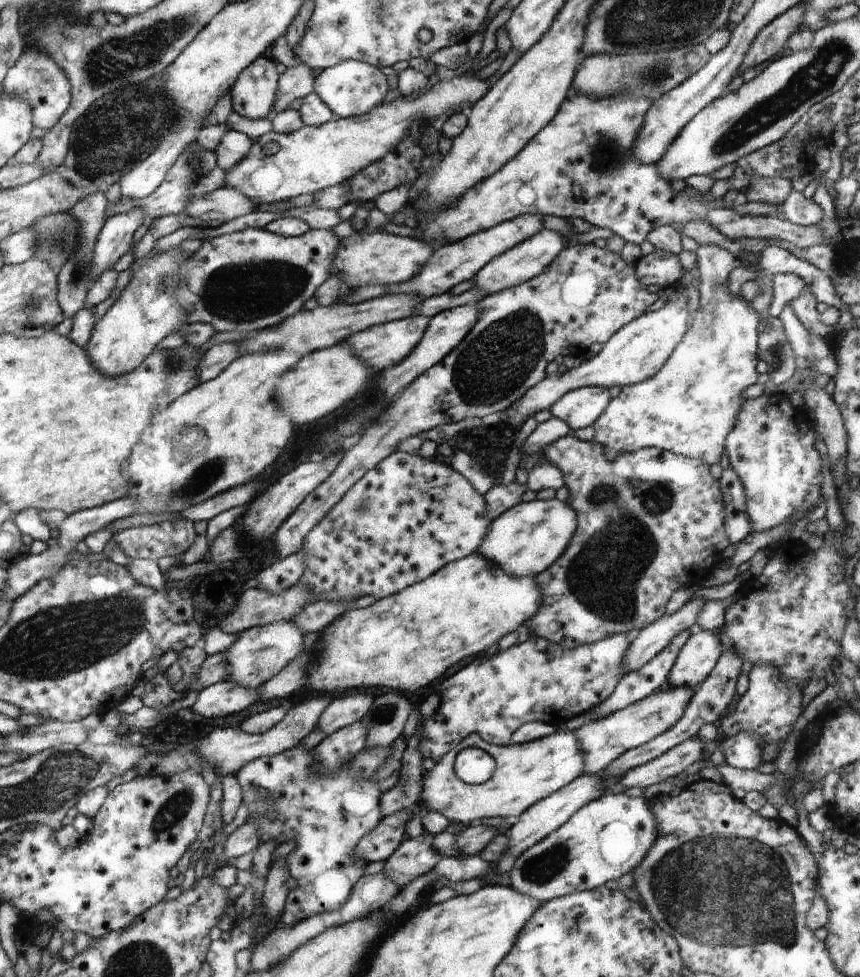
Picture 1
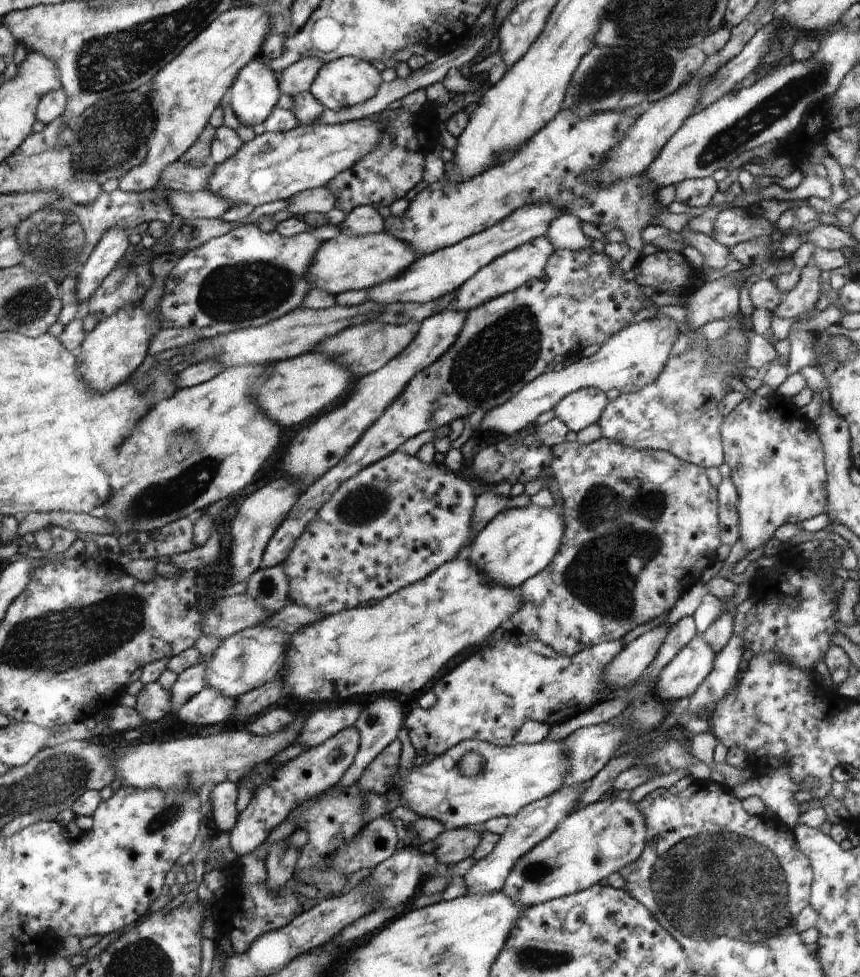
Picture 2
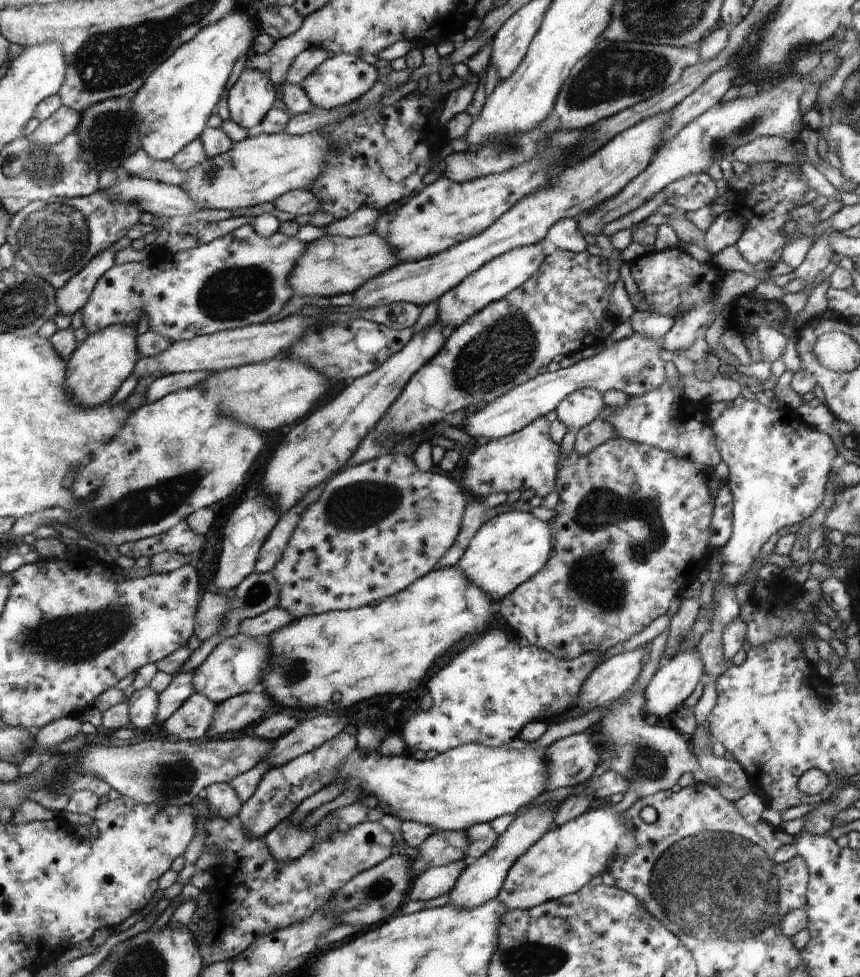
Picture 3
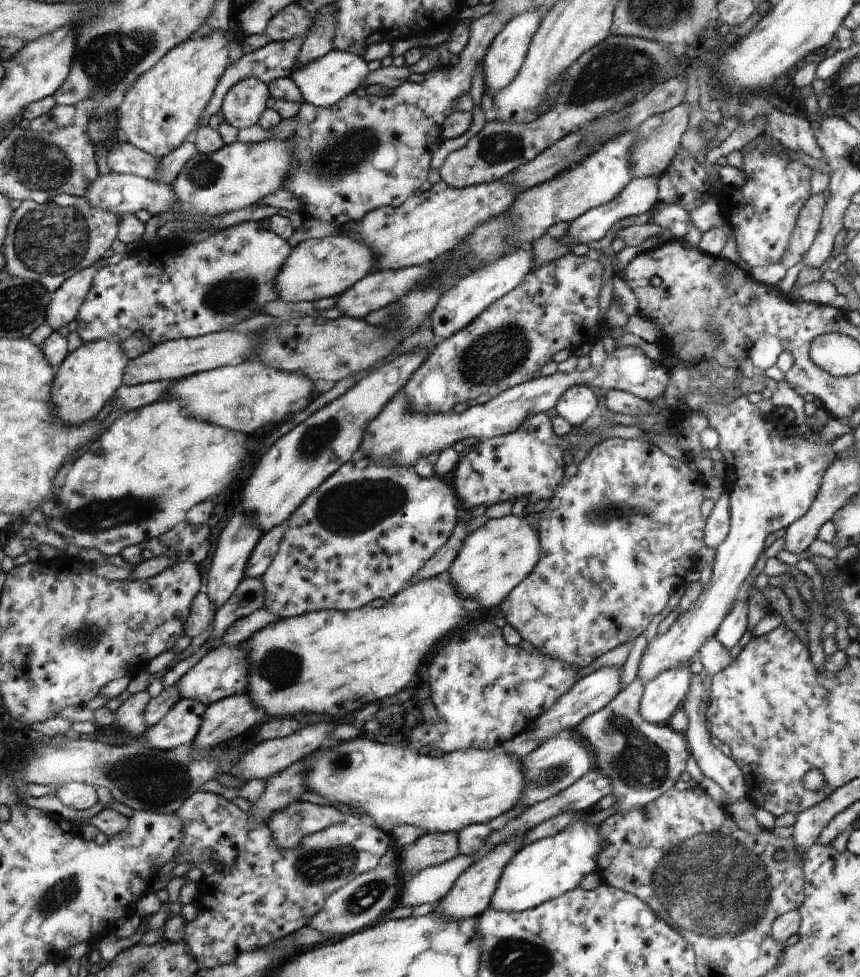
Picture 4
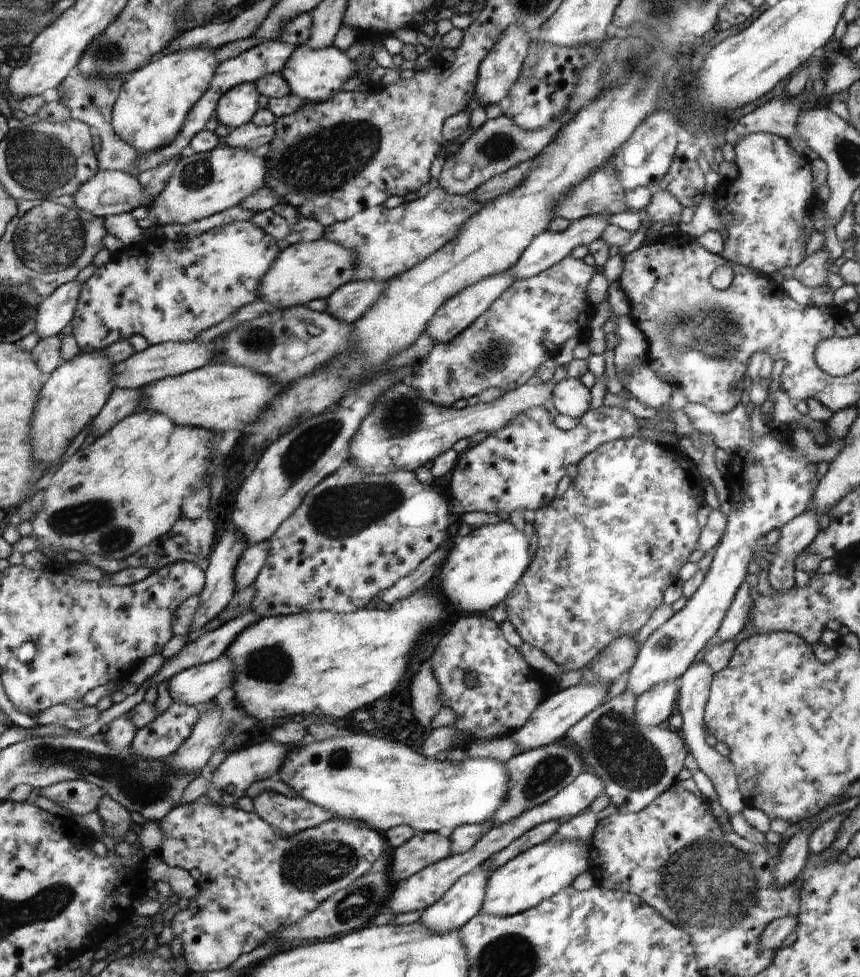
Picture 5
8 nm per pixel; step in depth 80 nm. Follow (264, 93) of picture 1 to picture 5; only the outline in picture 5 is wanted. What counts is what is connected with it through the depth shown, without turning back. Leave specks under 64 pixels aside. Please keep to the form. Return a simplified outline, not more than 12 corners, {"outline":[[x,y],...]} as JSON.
{"outline":[[259,86],[232,88],[218,100],[218,123],[229,130],[260,110]]}

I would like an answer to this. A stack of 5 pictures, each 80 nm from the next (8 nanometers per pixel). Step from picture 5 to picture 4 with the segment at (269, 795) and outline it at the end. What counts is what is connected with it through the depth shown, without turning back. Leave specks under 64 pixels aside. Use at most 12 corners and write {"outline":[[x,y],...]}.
{"outline":[[298,800],[267,825],[277,847],[342,822],[336,807]]}

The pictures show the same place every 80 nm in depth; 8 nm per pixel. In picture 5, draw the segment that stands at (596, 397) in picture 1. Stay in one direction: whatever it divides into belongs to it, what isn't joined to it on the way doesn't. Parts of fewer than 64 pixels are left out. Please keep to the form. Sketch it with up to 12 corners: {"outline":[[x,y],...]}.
{"outline":[[576,378],[557,384],[550,406],[580,420],[591,390]]}

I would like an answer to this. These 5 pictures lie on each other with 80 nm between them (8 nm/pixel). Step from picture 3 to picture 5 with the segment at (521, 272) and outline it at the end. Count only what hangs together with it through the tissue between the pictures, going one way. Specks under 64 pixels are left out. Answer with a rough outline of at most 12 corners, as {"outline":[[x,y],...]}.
{"outline":[[505,271],[464,288],[426,334],[455,340],[514,283]]}

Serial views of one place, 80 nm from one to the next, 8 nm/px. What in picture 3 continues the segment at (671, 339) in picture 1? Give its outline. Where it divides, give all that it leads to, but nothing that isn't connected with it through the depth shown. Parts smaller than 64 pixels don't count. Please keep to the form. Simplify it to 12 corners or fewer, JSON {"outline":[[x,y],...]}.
{"outline":[[634,333],[545,371],[461,425],[493,441],[591,387],[629,397],[667,379],[663,338]]}

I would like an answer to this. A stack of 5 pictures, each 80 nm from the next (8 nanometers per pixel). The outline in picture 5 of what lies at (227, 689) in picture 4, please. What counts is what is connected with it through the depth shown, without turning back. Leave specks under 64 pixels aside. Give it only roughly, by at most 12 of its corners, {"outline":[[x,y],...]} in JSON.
{"outline":[[222,654],[172,676],[174,702],[216,701],[234,686],[232,660]]}

